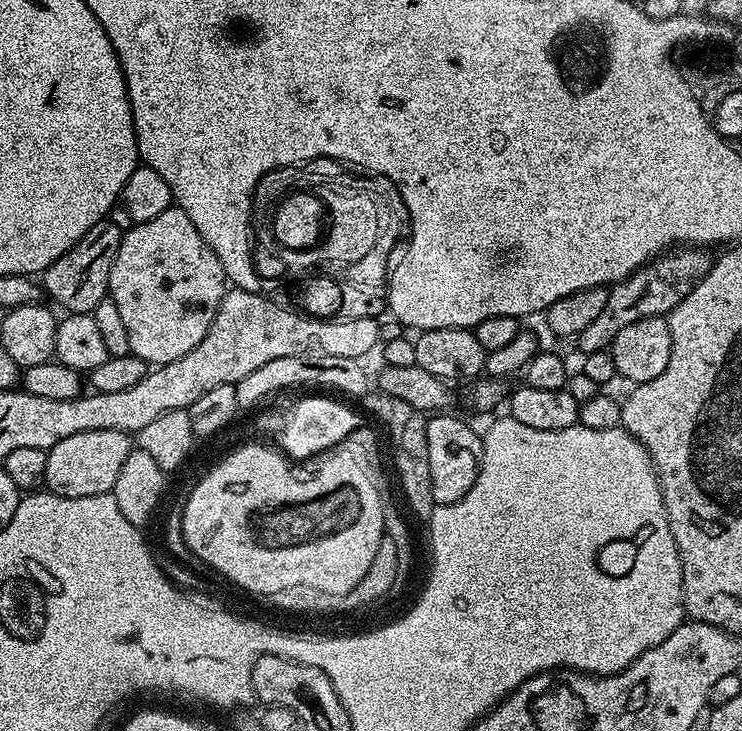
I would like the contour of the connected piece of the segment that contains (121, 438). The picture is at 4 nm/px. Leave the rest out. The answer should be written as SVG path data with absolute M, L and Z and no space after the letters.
M86 430L82 434L70 434L70 438L62 438L53 448L47 449L46 474L43 487L55 494L66 498L82 498L103 492L112 492L116 487L118 470L122 470L122 462L126 462L128 453L133 451L134 444L130 441L129 433L118 430Z

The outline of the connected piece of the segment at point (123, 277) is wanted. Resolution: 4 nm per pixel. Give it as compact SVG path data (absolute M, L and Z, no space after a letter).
M169 206L162 210L162 214L158 214L158 218L133 224L121 235L118 254L108 279L108 296L122 314L126 335L130 337L131 355L142 358L149 366L169 364L182 358L182 354L194 350L194 346L206 338L225 291L226 277L222 262L218 262L214 250L206 246L202 234L194 230L194 222L186 218L182 209Z

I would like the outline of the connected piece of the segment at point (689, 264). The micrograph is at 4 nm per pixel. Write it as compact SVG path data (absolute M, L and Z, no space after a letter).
M688 246L683 250L661 255L638 271L630 273L626 279L611 285L607 289L608 297L606 306L602 306L602 314L598 314L598 318L594 318L594 322L575 337L574 344L577 344L584 354L602 352L611 345L618 330L630 326L630 322L638 322L644 316L667 317L668 313L674 310L674 306L678 306L678 302L682 302L682 298L686 298L686 294L694 290L696 283L703 280L711 268L713 257L704 252L707 251Z

